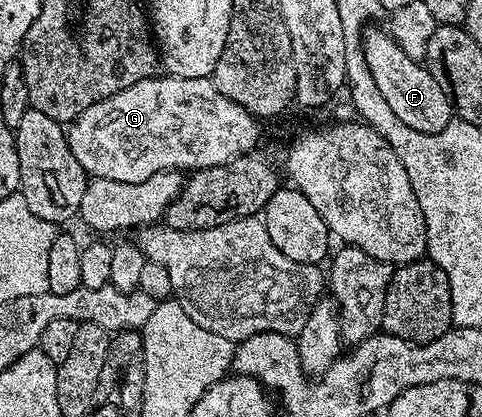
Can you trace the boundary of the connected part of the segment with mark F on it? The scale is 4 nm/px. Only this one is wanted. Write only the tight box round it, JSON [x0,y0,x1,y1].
[361,26,453,132]

